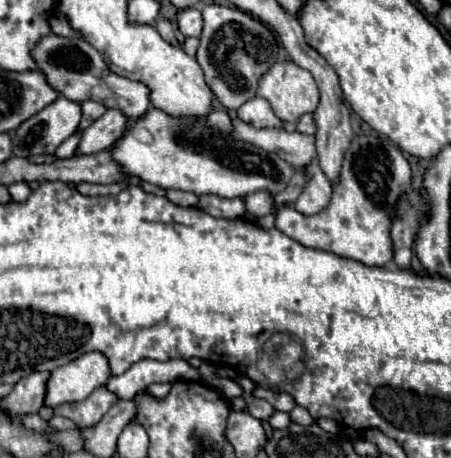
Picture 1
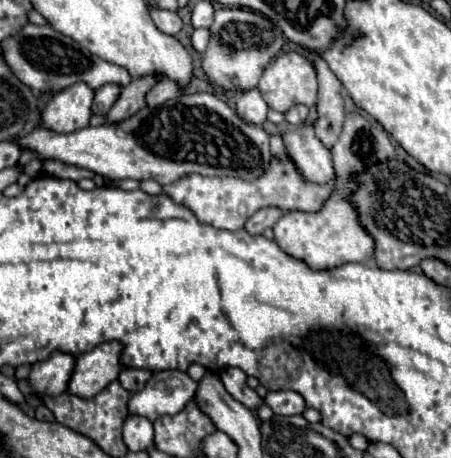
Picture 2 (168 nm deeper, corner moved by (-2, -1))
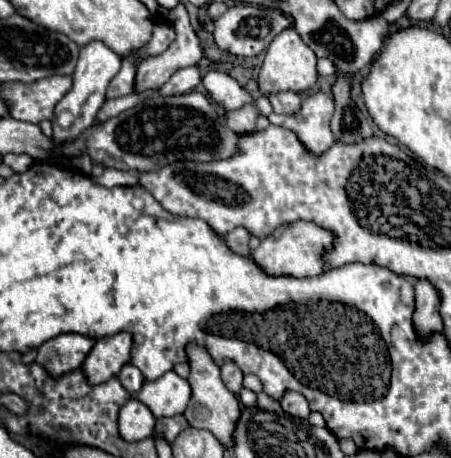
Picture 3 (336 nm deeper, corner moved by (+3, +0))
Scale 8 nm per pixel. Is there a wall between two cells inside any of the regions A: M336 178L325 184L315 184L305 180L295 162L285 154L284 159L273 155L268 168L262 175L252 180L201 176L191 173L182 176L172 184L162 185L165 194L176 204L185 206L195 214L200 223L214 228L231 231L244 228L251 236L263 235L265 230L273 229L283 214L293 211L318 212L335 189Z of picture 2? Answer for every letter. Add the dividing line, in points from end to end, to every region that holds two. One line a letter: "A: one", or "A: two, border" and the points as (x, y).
A: two, border (284, 213), (274, 206), (261, 207), (245, 222), (244, 227)

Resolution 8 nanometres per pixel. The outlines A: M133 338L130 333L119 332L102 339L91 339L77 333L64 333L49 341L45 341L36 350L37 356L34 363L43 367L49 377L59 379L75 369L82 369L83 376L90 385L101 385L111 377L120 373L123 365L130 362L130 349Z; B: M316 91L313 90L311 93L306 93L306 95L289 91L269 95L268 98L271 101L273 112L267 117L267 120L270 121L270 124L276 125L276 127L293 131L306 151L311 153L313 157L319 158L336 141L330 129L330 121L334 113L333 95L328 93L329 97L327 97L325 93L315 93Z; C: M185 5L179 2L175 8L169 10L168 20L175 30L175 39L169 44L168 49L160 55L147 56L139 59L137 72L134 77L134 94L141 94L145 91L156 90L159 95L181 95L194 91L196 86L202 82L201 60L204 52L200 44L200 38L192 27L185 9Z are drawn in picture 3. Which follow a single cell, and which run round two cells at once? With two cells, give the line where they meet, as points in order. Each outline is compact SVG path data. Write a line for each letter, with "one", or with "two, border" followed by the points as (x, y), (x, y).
A: two, border (96, 340), (82, 361), (81, 367)
B: two, border (303, 95), (299, 109), (293, 114), (273, 112)
C: two, border (198, 66), (190, 65), (179, 68), (156, 90)

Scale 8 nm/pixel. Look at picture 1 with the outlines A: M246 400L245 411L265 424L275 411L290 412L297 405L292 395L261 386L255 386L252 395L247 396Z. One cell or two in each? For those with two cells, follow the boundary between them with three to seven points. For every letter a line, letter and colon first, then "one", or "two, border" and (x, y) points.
A: two, border (250, 395), (263, 398), (275, 410)

